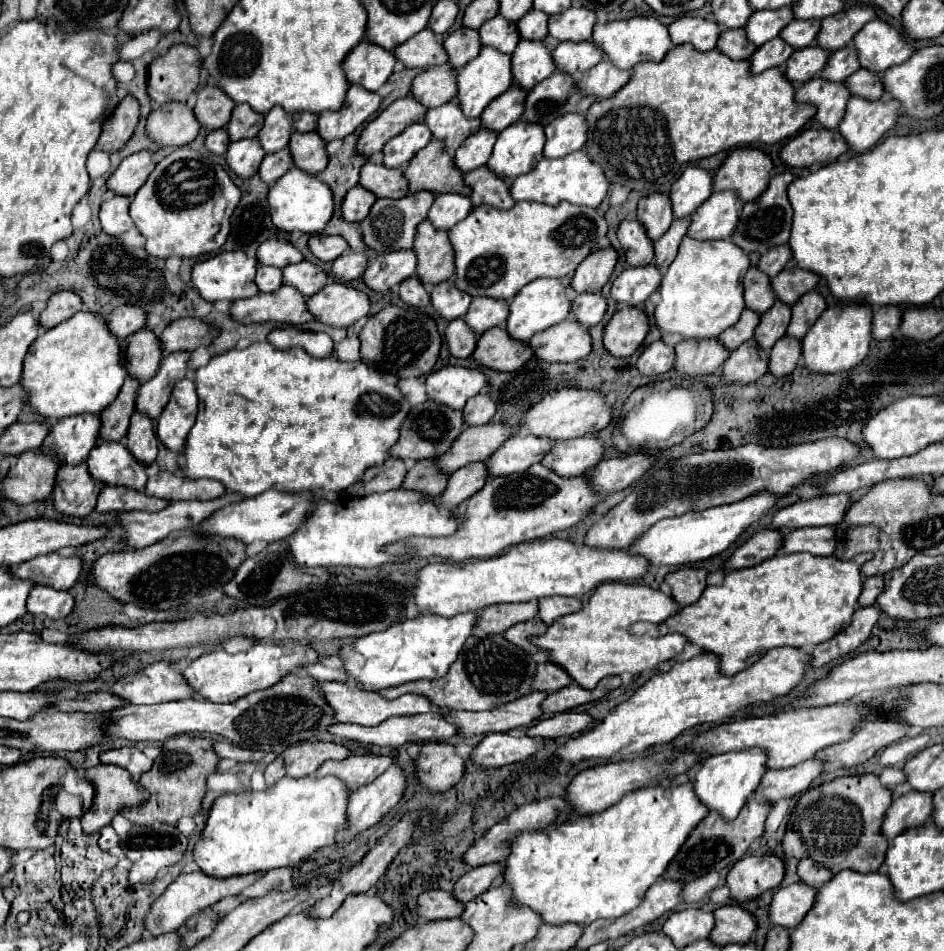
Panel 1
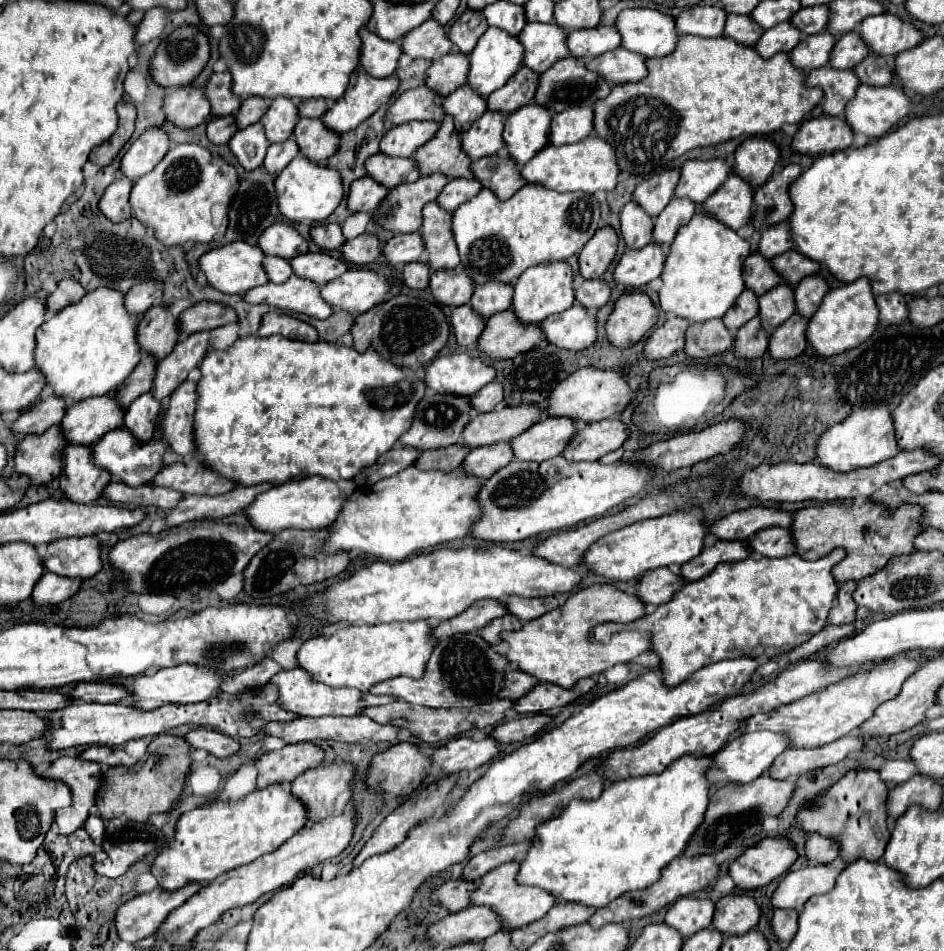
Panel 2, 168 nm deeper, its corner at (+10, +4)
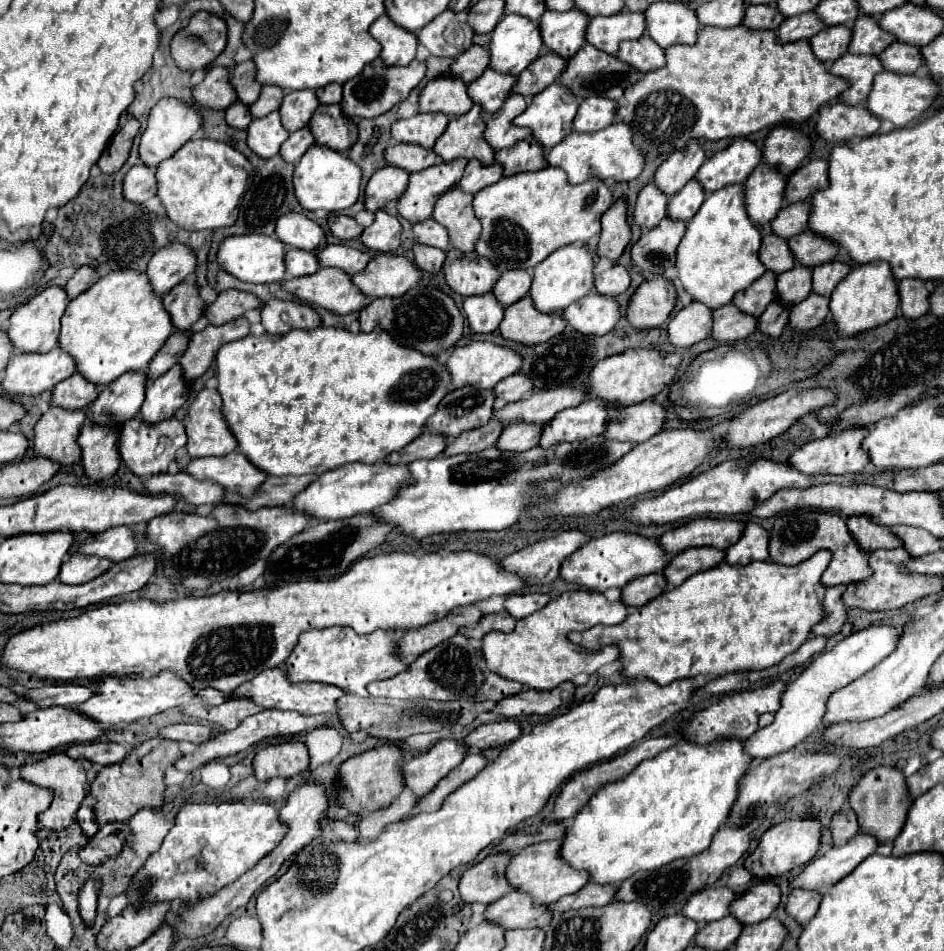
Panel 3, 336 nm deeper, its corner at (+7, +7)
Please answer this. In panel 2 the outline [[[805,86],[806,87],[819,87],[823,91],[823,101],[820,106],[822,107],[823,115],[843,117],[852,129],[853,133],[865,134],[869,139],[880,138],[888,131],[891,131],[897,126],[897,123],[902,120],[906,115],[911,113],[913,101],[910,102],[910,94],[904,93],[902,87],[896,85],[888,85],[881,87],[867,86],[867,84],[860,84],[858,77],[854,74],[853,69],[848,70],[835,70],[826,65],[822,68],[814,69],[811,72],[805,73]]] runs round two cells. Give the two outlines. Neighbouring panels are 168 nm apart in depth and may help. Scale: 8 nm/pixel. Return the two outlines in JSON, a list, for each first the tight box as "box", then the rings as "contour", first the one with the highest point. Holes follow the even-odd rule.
[{"box":[805,65,860,117],"contour":[[[826,65],[805,73],[806,87],[819,87],[823,91],[823,115],[843,117],[846,103],[854,96],[860,82],[853,69],[835,70]]]},{"box":[843,84,913,140],"contour":[[[859,84],[855,96],[846,103],[843,119],[848,123],[853,133],[865,134],[871,140],[880,138],[911,113],[913,101],[910,102],[908,98],[911,98],[910,94],[904,93],[901,86],[873,87]]]}]

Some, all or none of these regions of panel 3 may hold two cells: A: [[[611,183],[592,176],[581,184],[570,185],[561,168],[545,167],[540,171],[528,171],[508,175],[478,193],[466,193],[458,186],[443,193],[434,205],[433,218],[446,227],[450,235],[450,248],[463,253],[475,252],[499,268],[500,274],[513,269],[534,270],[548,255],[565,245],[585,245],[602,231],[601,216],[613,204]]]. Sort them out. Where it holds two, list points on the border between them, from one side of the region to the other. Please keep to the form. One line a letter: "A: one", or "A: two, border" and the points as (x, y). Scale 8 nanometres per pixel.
A: two, border (474, 193), (472, 201), (473, 211), (481, 223), (480, 234), (473, 246), (474, 251)

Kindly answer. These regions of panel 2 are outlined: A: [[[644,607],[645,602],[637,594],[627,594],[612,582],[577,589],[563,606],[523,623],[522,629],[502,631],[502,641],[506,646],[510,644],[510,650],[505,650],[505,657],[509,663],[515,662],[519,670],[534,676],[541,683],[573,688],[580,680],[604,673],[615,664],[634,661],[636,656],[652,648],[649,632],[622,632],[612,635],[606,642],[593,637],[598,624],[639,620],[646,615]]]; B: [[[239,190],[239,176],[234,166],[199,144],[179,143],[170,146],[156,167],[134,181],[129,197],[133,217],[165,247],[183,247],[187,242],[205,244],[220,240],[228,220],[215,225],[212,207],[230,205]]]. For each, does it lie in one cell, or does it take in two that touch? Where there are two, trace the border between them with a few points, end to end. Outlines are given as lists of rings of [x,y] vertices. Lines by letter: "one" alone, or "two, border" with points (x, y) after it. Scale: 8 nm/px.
A: one
B: one

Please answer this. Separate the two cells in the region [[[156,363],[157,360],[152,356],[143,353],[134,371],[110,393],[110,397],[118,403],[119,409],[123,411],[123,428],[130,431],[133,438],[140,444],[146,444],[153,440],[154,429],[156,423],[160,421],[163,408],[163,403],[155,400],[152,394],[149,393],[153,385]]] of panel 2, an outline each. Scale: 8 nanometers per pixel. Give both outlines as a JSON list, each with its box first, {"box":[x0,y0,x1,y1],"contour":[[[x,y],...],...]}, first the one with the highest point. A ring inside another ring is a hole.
[{"box":[110,353,157,413],"contour":[[[143,353],[134,371],[110,393],[110,397],[118,403],[123,413],[126,413],[130,404],[141,394],[149,393],[152,389],[156,363],[157,360],[152,356]]]},{"box":[123,394,163,444],"contour":[[[141,394],[134,400],[126,413],[123,413],[123,428],[131,432],[140,444],[153,440],[156,423],[160,421],[163,403],[155,400],[152,394]]]}]

